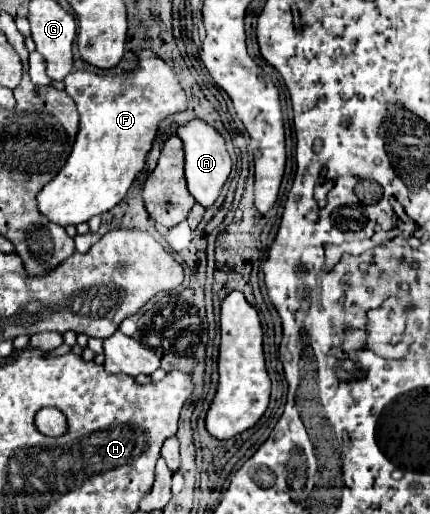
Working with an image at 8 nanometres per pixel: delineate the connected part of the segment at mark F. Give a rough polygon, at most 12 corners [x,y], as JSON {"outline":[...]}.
{"outline":[[151,49],[123,77],[75,71],[67,163],[37,195],[63,227],[103,215],[187,109]]}

